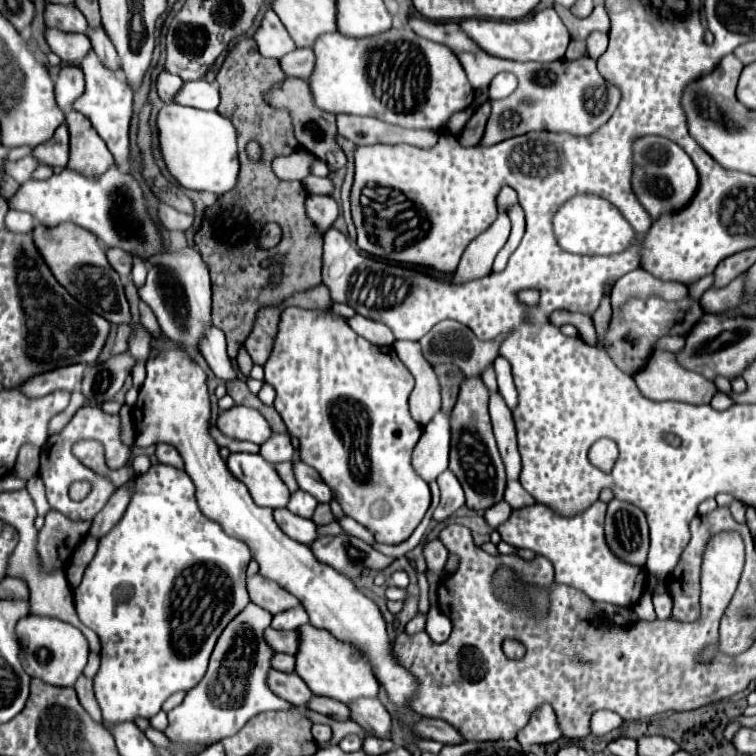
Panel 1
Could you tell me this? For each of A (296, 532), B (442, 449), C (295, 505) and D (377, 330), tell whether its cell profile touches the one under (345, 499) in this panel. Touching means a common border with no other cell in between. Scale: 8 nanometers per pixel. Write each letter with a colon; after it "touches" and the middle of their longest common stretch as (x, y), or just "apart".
A: apart
B: touches (411, 458)
C: apart
D: touches (364, 337)

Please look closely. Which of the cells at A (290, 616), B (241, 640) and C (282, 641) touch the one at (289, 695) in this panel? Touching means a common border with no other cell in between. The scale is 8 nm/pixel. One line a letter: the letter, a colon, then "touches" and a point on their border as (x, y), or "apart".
A: apart
B: touches (273, 692)
C: apart

